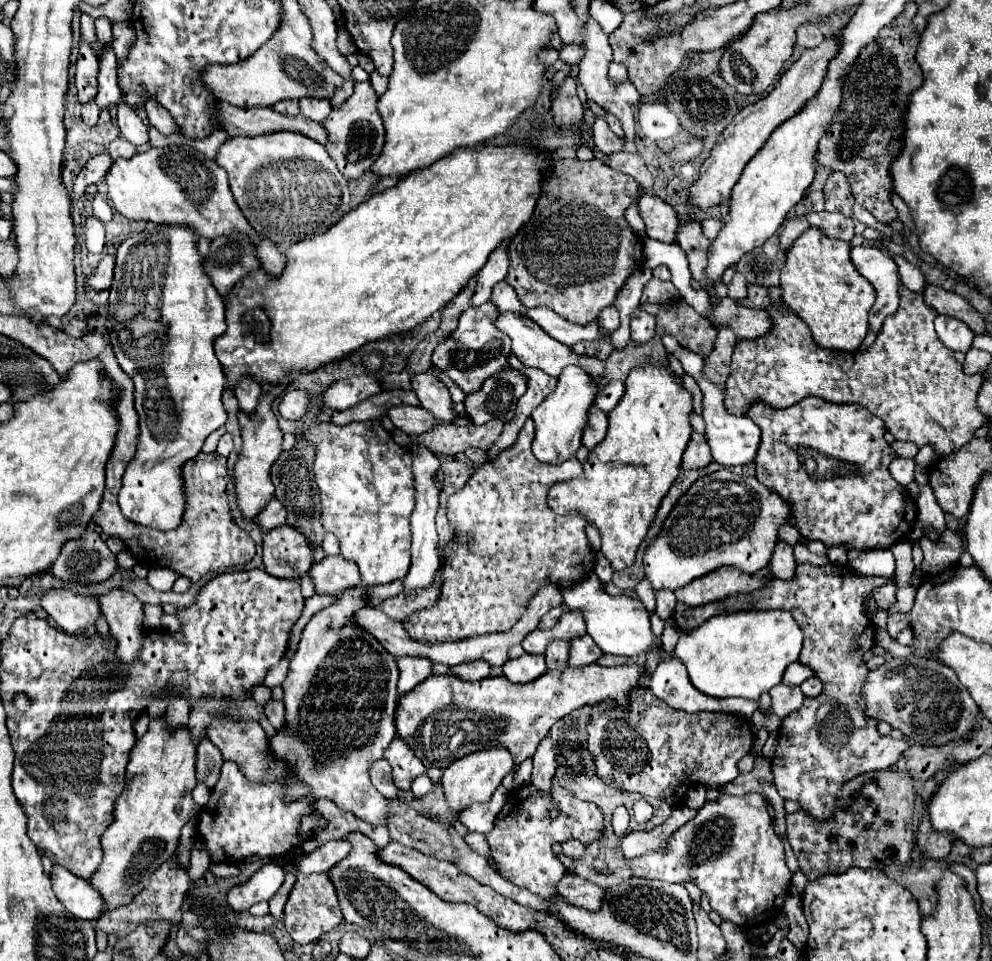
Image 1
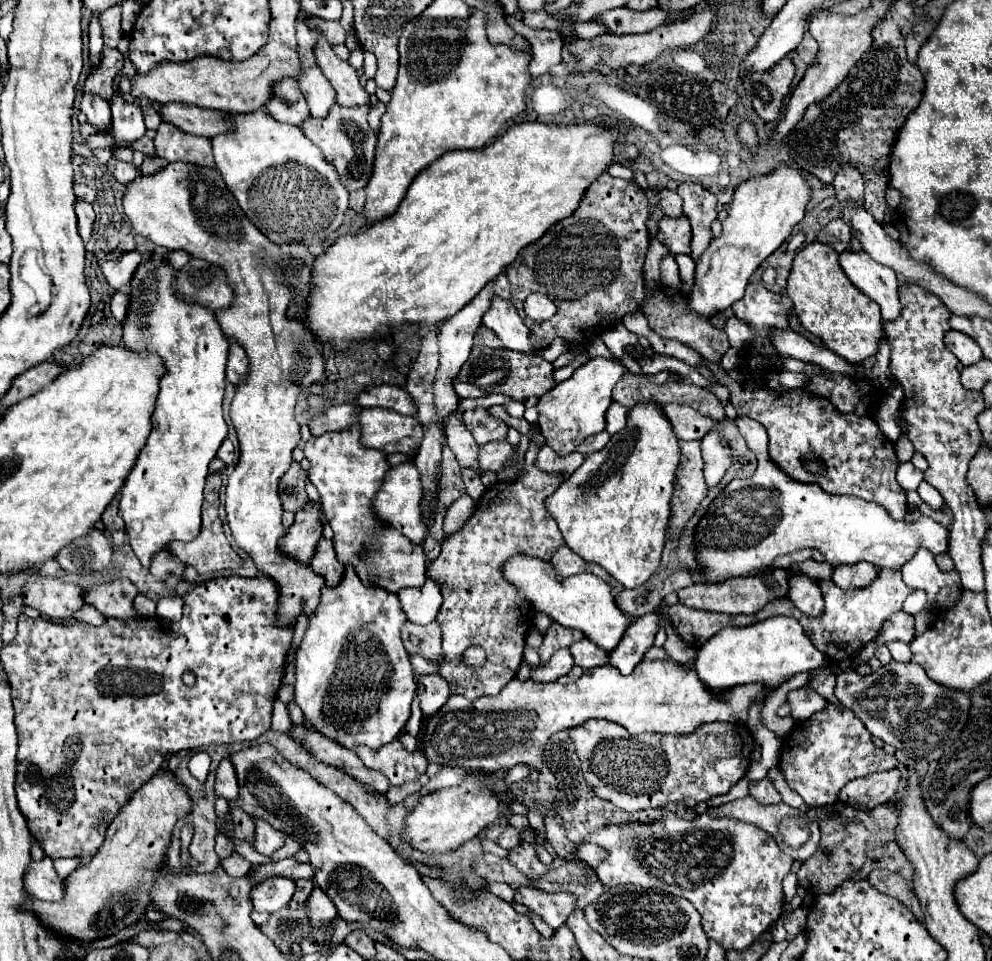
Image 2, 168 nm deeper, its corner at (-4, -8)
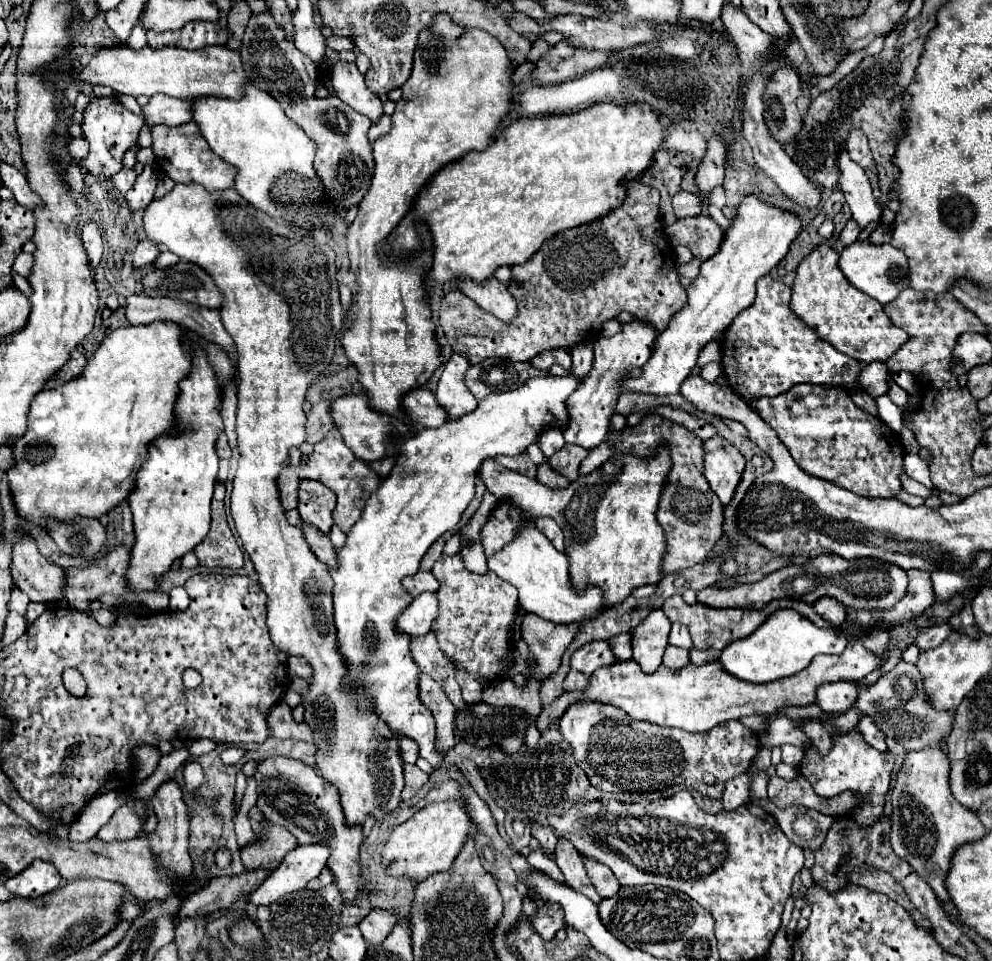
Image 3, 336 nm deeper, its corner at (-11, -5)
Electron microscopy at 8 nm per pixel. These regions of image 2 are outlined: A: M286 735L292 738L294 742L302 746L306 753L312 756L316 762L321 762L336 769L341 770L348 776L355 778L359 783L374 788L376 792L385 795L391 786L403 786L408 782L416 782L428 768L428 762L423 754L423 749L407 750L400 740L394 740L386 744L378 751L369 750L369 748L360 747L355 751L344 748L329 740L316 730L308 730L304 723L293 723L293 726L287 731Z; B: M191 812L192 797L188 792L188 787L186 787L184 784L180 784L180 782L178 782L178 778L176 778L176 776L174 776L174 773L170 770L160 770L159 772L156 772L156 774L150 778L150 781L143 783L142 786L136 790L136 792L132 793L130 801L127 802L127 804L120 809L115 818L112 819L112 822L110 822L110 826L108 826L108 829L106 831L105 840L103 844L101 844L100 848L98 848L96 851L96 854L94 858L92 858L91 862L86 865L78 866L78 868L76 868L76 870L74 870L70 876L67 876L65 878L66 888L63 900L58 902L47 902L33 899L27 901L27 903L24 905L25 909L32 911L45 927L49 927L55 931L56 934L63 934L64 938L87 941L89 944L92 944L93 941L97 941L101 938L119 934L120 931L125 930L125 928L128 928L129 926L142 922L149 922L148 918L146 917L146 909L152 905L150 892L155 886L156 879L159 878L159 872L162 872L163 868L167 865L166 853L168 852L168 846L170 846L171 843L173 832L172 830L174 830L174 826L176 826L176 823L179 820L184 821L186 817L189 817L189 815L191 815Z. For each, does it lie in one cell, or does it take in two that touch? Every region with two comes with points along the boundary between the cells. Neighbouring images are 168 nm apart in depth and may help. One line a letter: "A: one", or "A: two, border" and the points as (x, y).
A: two, border (355, 751), (357, 757), (366, 766), (379, 770), (391, 785)
B: one

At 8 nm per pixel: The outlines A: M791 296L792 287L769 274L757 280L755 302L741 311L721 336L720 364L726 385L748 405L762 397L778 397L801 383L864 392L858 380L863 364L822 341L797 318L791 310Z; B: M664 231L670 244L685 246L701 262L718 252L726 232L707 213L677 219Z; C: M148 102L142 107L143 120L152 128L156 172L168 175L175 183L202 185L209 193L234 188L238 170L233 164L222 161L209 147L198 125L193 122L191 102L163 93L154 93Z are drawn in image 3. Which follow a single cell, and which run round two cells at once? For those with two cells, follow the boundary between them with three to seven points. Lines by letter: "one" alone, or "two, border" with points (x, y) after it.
A: one
B: one
C: two, border (192, 121), (176, 126), (157, 124), (151, 127)

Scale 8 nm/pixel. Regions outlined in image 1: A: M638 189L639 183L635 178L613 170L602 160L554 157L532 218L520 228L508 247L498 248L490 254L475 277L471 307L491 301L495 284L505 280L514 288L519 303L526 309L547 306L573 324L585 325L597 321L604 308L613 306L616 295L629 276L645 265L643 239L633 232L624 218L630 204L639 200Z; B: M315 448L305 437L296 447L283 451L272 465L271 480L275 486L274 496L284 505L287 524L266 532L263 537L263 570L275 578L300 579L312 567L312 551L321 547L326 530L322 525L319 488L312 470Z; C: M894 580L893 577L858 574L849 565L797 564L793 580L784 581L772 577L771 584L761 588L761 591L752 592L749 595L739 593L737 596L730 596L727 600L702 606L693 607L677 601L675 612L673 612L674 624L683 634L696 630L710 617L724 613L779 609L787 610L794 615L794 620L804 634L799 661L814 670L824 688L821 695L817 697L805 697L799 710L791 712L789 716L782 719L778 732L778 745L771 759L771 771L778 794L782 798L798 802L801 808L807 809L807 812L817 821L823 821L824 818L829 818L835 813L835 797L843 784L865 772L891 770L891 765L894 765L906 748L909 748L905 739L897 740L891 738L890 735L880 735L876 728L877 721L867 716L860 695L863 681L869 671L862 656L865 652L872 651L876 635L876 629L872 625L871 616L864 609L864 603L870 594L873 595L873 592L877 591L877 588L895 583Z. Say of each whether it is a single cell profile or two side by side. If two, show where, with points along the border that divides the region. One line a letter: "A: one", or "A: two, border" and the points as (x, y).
A: two, border (507, 247), (508, 266), (505, 279)
B: two, border (287, 524), (293, 525), (298, 529), (313, 548)
C: one

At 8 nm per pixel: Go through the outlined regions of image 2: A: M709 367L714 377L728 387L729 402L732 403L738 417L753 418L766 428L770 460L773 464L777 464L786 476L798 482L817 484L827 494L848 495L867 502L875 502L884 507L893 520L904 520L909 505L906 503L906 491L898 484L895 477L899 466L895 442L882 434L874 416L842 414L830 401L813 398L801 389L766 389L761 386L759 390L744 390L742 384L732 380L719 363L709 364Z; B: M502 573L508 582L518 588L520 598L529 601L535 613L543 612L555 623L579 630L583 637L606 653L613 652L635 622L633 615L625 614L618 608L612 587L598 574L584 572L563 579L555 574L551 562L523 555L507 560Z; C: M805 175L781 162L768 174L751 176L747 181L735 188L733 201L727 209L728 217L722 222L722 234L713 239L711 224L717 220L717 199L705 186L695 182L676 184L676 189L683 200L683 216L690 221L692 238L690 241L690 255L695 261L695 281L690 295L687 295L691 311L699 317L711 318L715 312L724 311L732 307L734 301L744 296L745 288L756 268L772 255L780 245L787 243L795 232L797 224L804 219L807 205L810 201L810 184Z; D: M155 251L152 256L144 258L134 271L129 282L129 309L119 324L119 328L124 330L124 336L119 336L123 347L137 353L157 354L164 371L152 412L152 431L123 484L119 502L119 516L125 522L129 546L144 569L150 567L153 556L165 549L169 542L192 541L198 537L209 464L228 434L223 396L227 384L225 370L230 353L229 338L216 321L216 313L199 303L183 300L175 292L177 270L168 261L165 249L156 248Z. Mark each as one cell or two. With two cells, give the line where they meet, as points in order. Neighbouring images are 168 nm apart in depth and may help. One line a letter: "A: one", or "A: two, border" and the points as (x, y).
A: one
B: one
C: two, border (713, 239), (697, 258), (697, 261)
D: one

